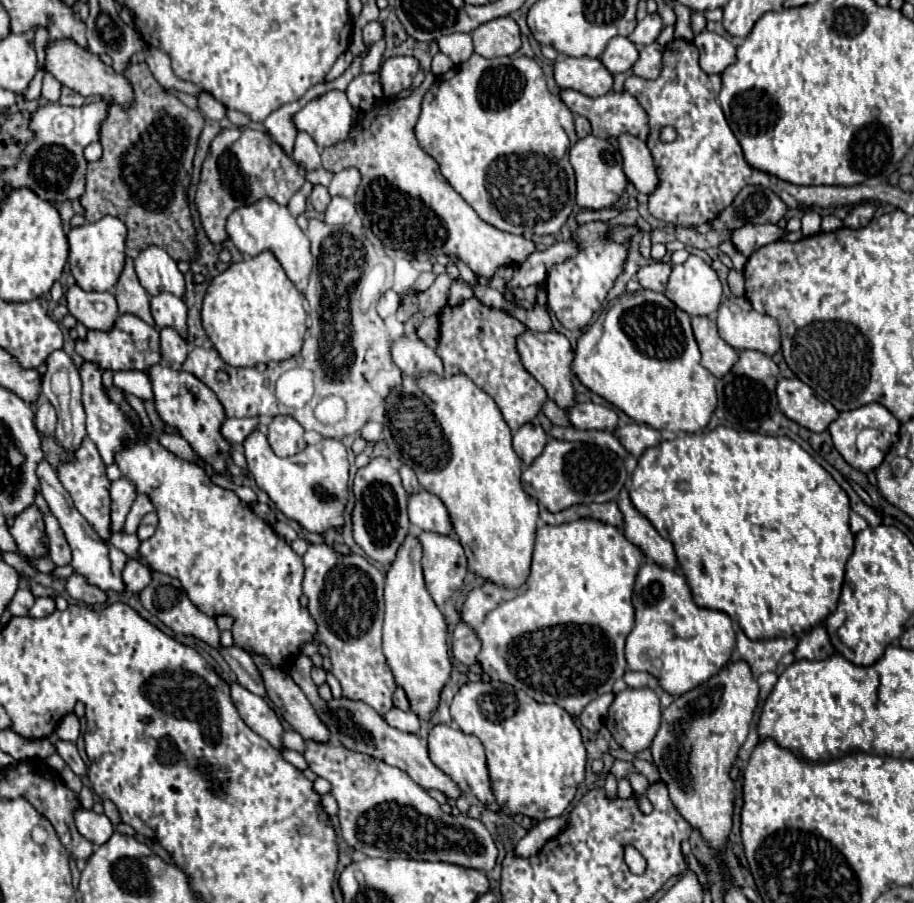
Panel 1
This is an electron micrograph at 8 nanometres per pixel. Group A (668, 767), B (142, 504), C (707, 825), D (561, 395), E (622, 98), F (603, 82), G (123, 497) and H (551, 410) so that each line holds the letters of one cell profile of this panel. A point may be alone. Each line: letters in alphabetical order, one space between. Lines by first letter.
A C
B
D
E
F
G
H

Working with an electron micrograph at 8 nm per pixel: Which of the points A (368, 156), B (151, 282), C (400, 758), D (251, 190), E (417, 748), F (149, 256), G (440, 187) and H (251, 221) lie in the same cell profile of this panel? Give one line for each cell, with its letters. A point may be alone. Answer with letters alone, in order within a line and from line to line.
A G
B F
C E
D
H

